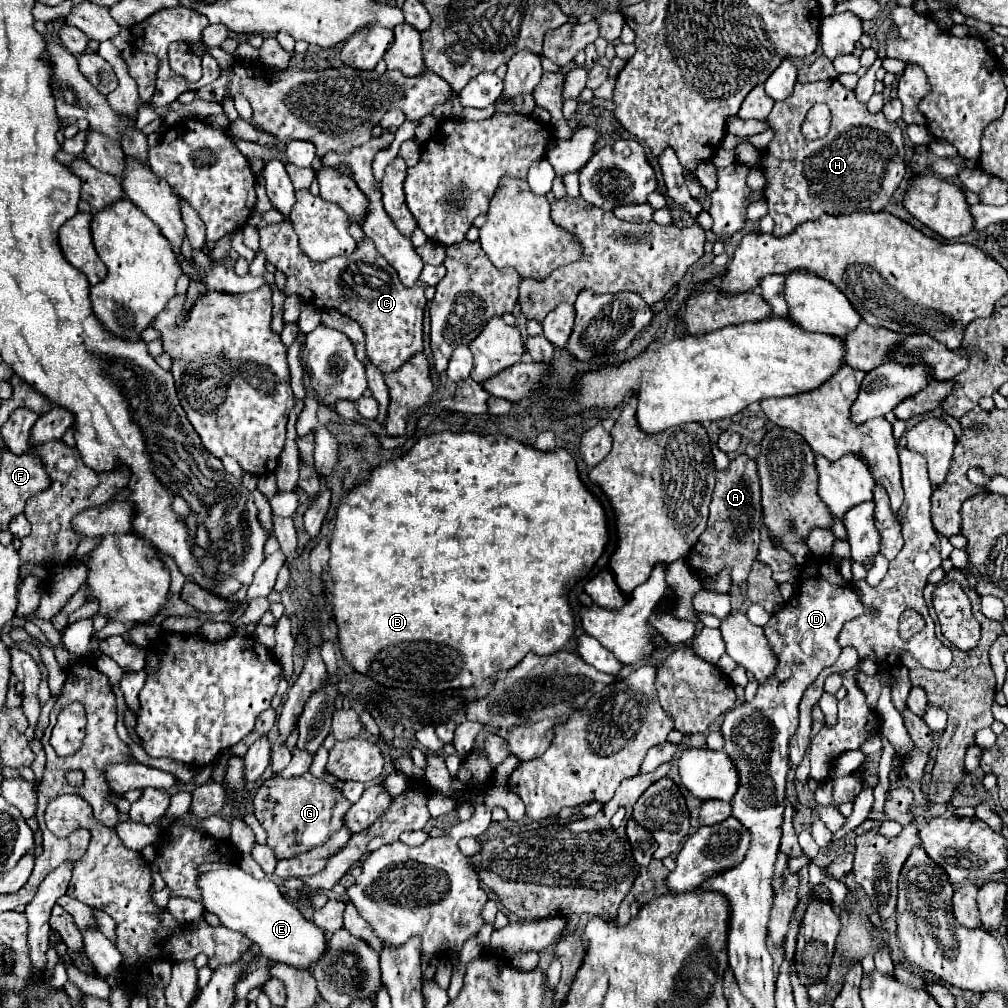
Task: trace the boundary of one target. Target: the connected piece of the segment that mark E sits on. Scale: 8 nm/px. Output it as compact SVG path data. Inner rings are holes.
M205 862L197 866L197 886L205 910L219 916L221 924L229 930L245 934L261 948L261 954L273 962L283 962L295 968L311 968L321 952L325 952L325 932L313 922L307 922L295 904L281 896L279 886L269 878L253 878L237 864Z

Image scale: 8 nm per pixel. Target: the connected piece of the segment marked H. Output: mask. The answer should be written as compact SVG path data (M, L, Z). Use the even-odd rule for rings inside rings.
M837 80L833 82L809 82L795 84L793 94L787 100L775 102L773 110L765 118L769 128L773 130L773 140L767 144L765 154L761 158L765 184L765 200L769 208L769 216L775 222L773 236L785 236L795 230L795 226L817 220L823 214L853 214L853 212L881 212L885 204L891 200L891 194L897 190L901 180L907 174L905 158L903 158L903 134L895 122L887 122L885 116L869 114L867 106L857 102L855 94L843 88ZM823 102L831 110L831 128L829 134L821 140L807 140L801 134L801 122L805 120L807 110L815 104Z

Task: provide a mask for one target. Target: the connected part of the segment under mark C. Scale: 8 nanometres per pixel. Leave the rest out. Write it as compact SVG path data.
M291 222L267 224L257 228L261 238L261 250L267 260L287 276L285 296L297 294L307 304L313 304L321 312L339 310L351 320L359 322L367 336L367 356L381 372L401 368L409 356L423 350L423 312L427 298L421 286L403 286L397 280L397 272L389 268L369 238L357 246L351 256L335 256L325 262L311 262L299 248Z

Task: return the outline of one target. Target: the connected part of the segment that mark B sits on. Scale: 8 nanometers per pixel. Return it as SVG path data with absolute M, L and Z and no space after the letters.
M437 432L421 436L405 456L393 458L385 466L373 468L363 482L359 482L349 494L339 500L335 512L335 528L329 542L329 568L323 570L321 582L325 590L331 586L331 612L337 622L341 654L345 662L349 662L359 674L387 688L427 692L469 688L477 680L513 668L525 658L527 652L545 656L561 650L569 642L575 626L571 606L565 598L565 592L571 588L571 584L575 584L569 580L579 580L587 576L605 550L605 544L607 520L603 506L579 480L575 460L567 450L561 448L553 452L539 452L507 436L481 436L475 432Z

